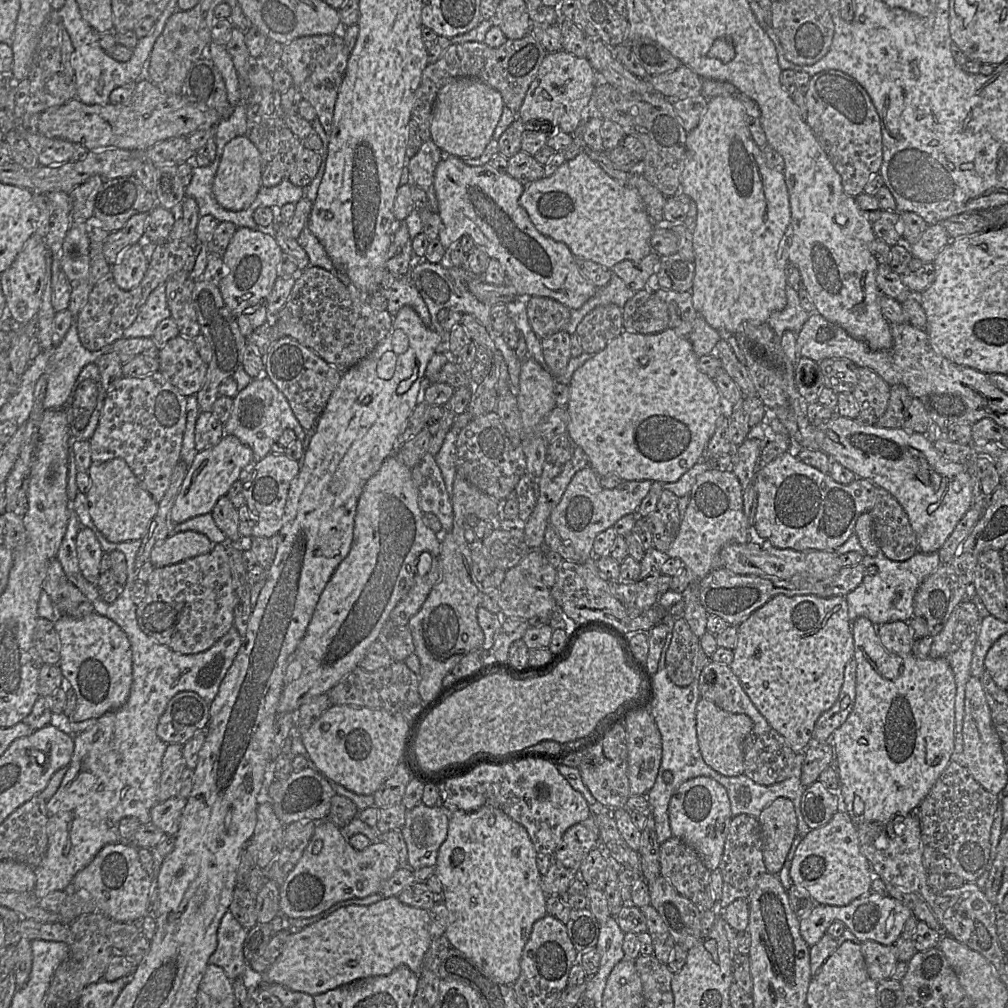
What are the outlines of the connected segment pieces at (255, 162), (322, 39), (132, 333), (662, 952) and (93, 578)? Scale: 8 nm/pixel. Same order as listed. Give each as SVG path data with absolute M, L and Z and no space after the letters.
M237 136L224 147L213 183L213 194L220 206L230 211L249 208L262 187L261 156L254 143L246 136Z
M341 33L303 36L283 45L281 66L293 78L293 86L315 109L327 135L330 135L334 108L345 75L349 55Z
M162 283L151 292L133 324L124 331L123 337L153 338L157 325L169 317L171 310L166 297L166 283Z
M648 905L638 908L640 908L641 913L646 919L648 932L654 948L653 955L661 963L668 965L675 945L673 937L653 906Z
M88 528L80 529L77 538L77 555L79 568L87 581L97 585L100 572L100 562L104 550L94 532Z

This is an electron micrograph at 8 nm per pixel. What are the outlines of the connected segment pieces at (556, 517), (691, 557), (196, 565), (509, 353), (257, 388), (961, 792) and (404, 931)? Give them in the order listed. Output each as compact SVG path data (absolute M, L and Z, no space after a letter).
M587 466L573 476L561 500L551 511L549 522L562 539L570 541L581 558L590 558L593 555L595 537L607 528L613 527L621 517L637 512L653 482L623 480L617 487L607 489L600 485L600 478L595 470Z
M710 469L698 475L677 537L664 556L682 560L690 574L690 583L682 592L685 603L683 618L698 638L707 632L708 619L708 613L700 603L701 580L711 571L721 568L719 554L725 546L748 543L752 537L755 536L743 510L743 489L735 473Z
M224 543L215 544L207 554L154 568L146 586L146 596L136 610L138 625L145 634L177 653L208 650L234 624L235 589Z
M417 259L412 264L409 275L425 301L431 319L433 316L436 316L436 311L438 314L441 309L448 308L450 311L473 315L486 328L496 348L502 353L505 359L510 376L510 390L517 397L522 360L517 358L514 350L506 344L502 335L498 335L494 331L490 323L490 310L492 306L479 301L468 289L468 284L472 278L482 278L483 276L473 274L469 270L468 265L467 267L446 267L442 263L430 263L425 259Z
M269 377L261 380L253 379L243 390L233 398L231 415L224 423L224 432L239 438L253 451L250 464L244 469L252 471L257 462L271 452L271 446L278 442L285 429L292 429L297 438L304 441L306 431L295 417L287 398L276 387Z
M950 761L917 809L927 872L955 874L965 882L975 882L987 869L991 828L999 803L1000 795L985 790L967 767Z
M396 896L384 898L368 906L350 905L293 933L282 954L262 973L262 980L283 985L295 992L316 996L361 979L386 976L402 965L418 976L431 942L427 910L403 904Z

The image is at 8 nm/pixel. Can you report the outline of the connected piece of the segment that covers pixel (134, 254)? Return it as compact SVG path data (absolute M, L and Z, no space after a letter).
M140 243L127 248L112 266L112 278L123 290L136 288L143 280L149 261Z

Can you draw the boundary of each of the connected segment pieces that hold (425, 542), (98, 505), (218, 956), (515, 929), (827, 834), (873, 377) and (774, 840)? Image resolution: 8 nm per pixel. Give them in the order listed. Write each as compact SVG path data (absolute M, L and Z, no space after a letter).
M389 455L379 471L369 478L363 488L358 499L350 552L339 564L321 593L305 634L288 659L277 715L296 712L312 698L328 693L358 667L371 644L378 640L392 610L412 588L417 573L416 564L421 553L427 551L432 557L439 556L441 537L424 523L418 501L419 495L412 477L412 469L397 455Z
M122 458L92 462L88 471L91 485L86 493L89 512L97 529L112 543L142 539L149 531L159 503L144 488Z
M227 910L217 931L217 948L209 957L208 964L221 967L230 981L242 979L249 965L243 955L243 945L248 931Z
M490 805L466 812L449 813L448 832L438 850L434 874L442 885L443 900L448 909L445 936L455 948L473 960L491 978L513 985L520 976L523 949L534 923L547 915L547 895L542 888L542 875L537 866L537 851L526 828L502 810Z
M847 811L836 812L825 826L802 838L792 860L790 877L794 885L805 888L820 905L845 906L871 891L875 874L861 851L857 826Z
M858 366L858 383L853 391L859 405L855 420L863 425L875 426L885 413L891 387L873 370Z
M778 797L760 813L762 849L766 871L779 875L797 834L797 817L793 802Z

